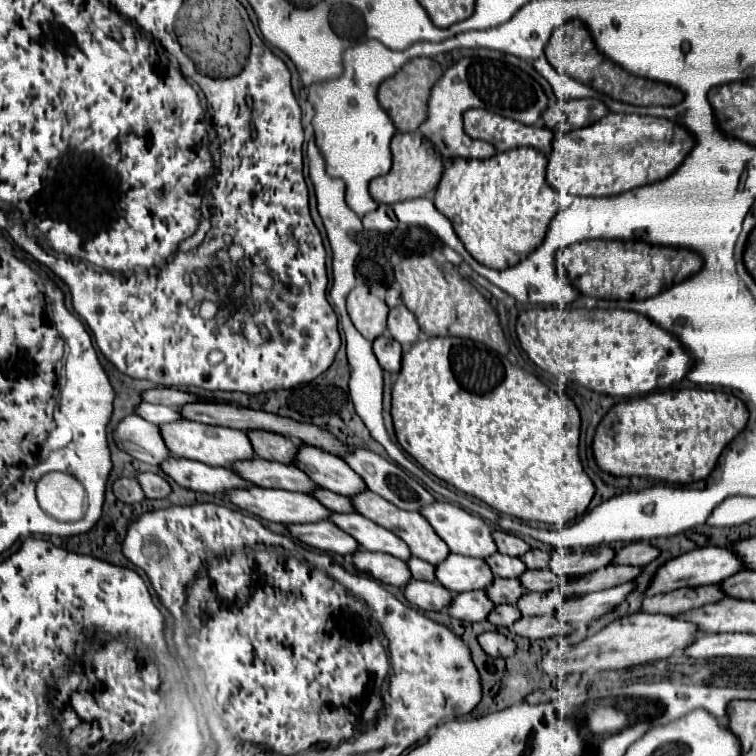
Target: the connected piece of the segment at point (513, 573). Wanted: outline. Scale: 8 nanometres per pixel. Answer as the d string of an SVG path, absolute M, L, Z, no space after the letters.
M491 554L485 558L491 572L499 578L517 578L521 572L525 572L525 564L521 564L521 558L505 556L505 554Z

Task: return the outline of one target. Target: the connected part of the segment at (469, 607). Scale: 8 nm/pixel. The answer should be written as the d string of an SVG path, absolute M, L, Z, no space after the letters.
M485 590L455 594L451 604L447 606L451 618L465 622L481 622L491 610L493 610L493 602L485 596Z

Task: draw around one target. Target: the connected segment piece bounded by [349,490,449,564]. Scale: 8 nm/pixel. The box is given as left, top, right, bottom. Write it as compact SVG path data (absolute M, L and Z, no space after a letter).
M363 490L363 492L355 494L355 496L349 496L349 500L351 500L351 506L355 508L357 514L369 518L369 520L375 522L375 524L381 524L383 528L391 530L391 532L397 534L401 540L405 540L405 544L409 546L409 550L411 550L411 554L413 554L415 558L421 558L421 560L425 560L425 562L429 562L429 564L439 564L439 562L445 560L445 556L449 554L449 548L445 548L445 542L433 532L433 528L429 528L429 522L427 522L419 512L401 510L401 508L389 504L387 500L383 500L381 496L373 494L373 492L369 492L369 490Z

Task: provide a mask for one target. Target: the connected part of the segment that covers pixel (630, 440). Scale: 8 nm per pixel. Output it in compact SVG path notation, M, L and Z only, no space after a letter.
M701 388L653 392L647 396L623 400L603 416L603 420L595 430L593 456L597 466L611 476L629 476L629 478L649 476L671 484L689 484L695 480L703 480L711 474L719 454L745 428L747 418L749 412L745 404L733 394L701 390Z

